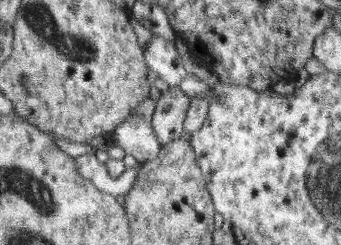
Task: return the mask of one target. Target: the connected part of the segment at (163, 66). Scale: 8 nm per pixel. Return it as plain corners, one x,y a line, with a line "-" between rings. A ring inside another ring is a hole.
153,34
151,40
144,45
145,63
147,68
156,72
169,87
178,86
185,80
187,70
175,44
165,40
158,34

